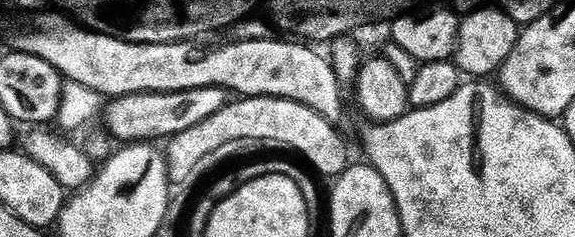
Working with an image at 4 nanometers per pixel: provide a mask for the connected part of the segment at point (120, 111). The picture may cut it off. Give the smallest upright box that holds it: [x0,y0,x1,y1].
[104,88,231,142]

